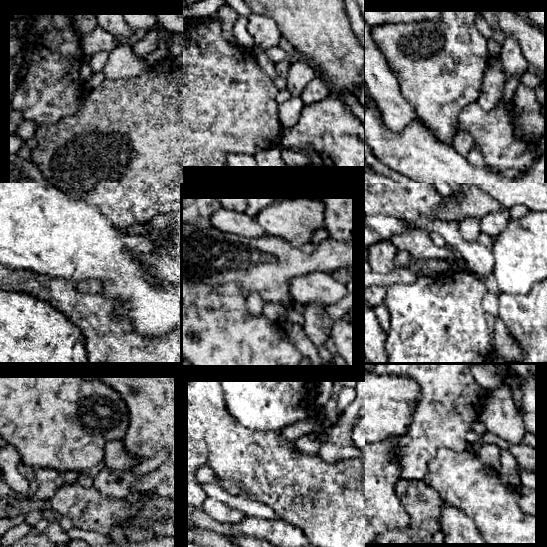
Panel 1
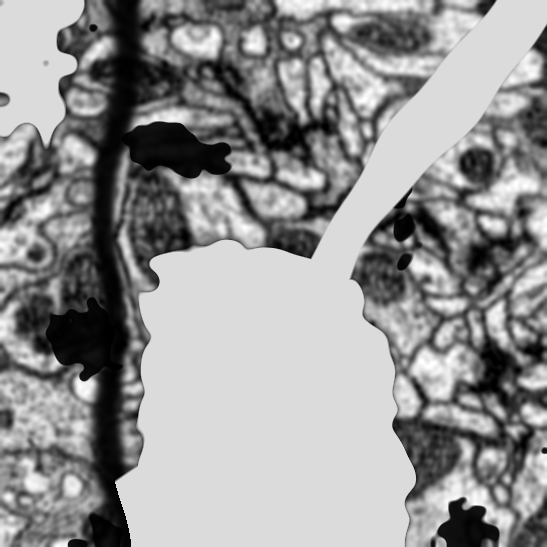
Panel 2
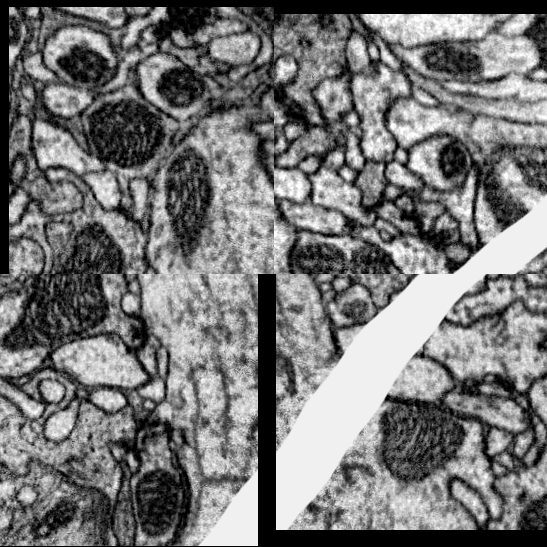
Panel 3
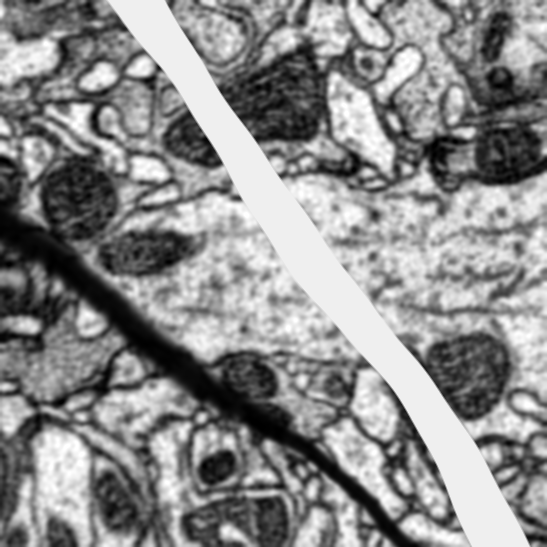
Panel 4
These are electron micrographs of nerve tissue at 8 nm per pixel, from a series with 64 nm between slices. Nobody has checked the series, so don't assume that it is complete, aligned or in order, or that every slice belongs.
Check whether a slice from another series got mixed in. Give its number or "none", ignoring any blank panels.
1

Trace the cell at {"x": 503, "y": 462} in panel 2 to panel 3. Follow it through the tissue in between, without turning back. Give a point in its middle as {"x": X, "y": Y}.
{"x": 497, "y": 441}

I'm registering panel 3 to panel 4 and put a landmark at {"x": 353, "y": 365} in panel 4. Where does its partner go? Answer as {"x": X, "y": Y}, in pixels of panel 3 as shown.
{"x": 337, "y": 332}

